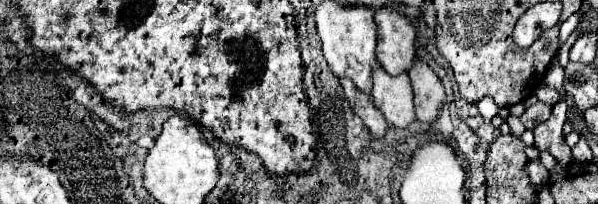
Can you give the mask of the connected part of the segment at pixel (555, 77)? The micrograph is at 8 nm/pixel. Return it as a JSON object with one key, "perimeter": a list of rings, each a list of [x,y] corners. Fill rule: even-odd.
{"perimeter":[[[559,64],[551,67],[551,70],[545,74],[543,81],[547,82],[549,85],[553,85],[555,89],[566,99],[566,91],[563,88],[563,83],[565,80],[565,71]]]}

